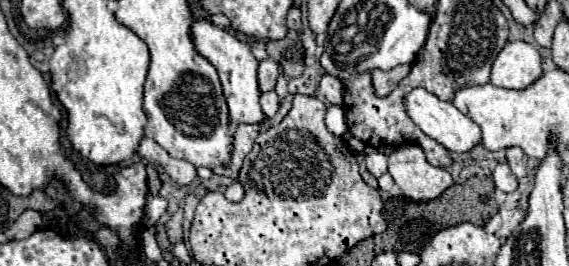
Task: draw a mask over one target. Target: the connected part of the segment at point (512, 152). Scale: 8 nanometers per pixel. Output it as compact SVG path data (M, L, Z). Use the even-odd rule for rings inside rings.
M510 147L506 149L506 159L508 159L508 165L512 169L512 173L520 179L524 175L528 175L528 155L520 149L520 147Z

